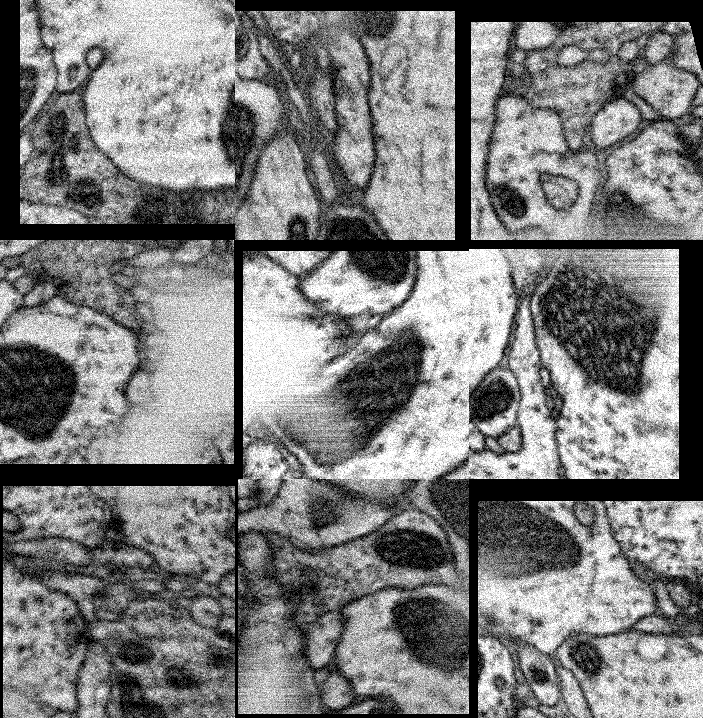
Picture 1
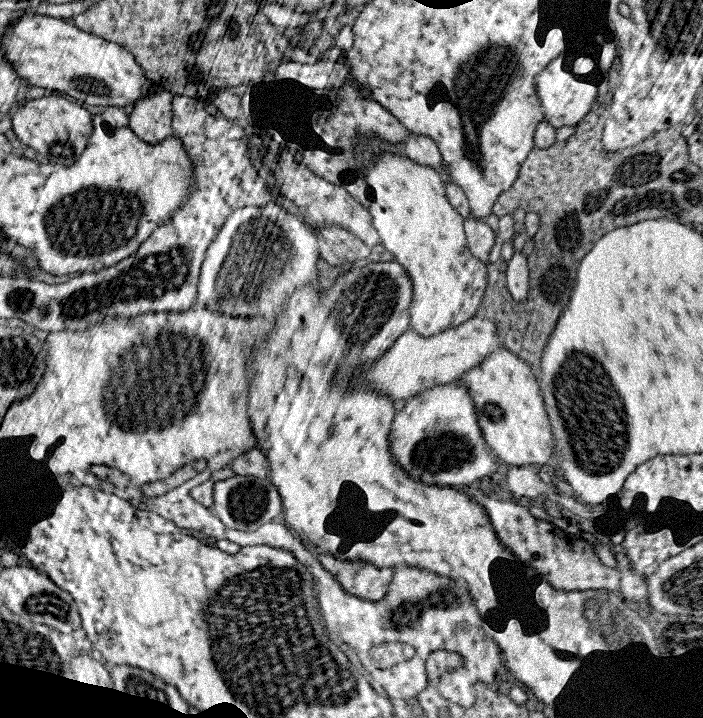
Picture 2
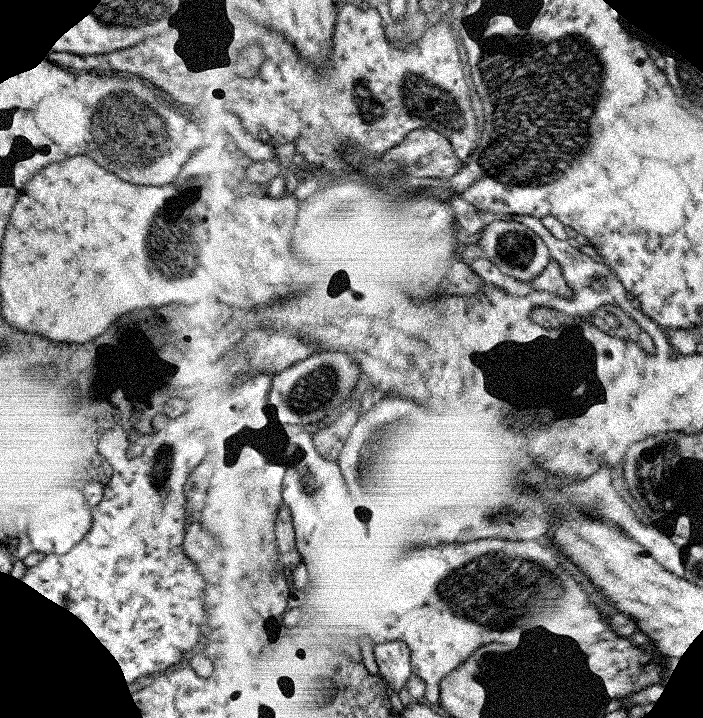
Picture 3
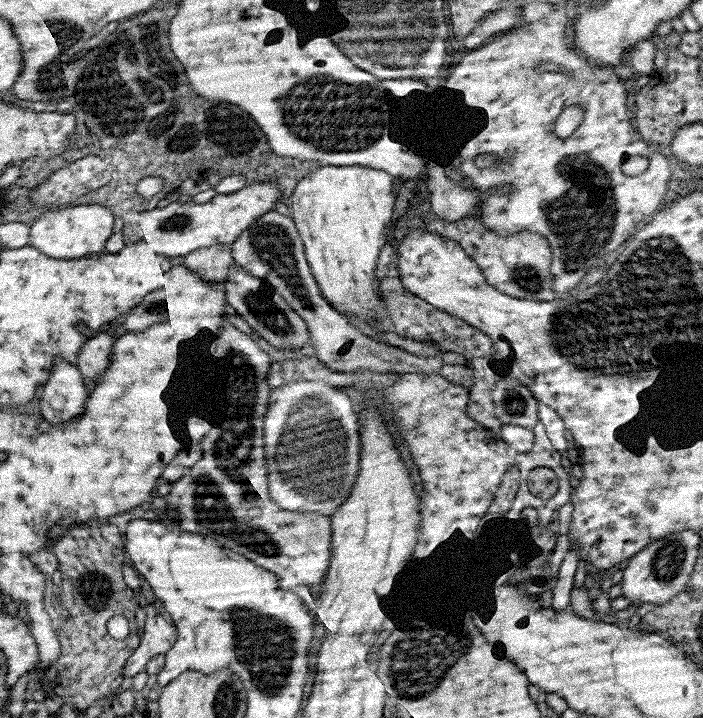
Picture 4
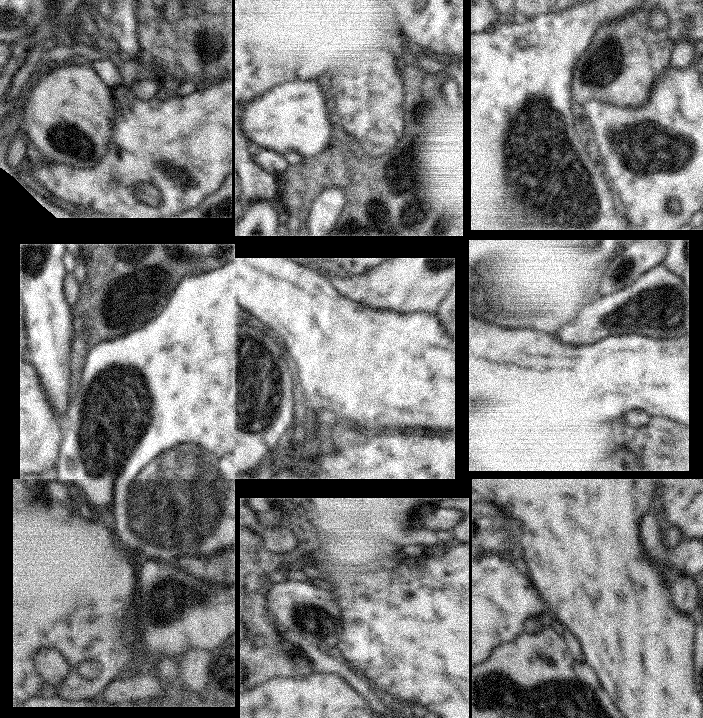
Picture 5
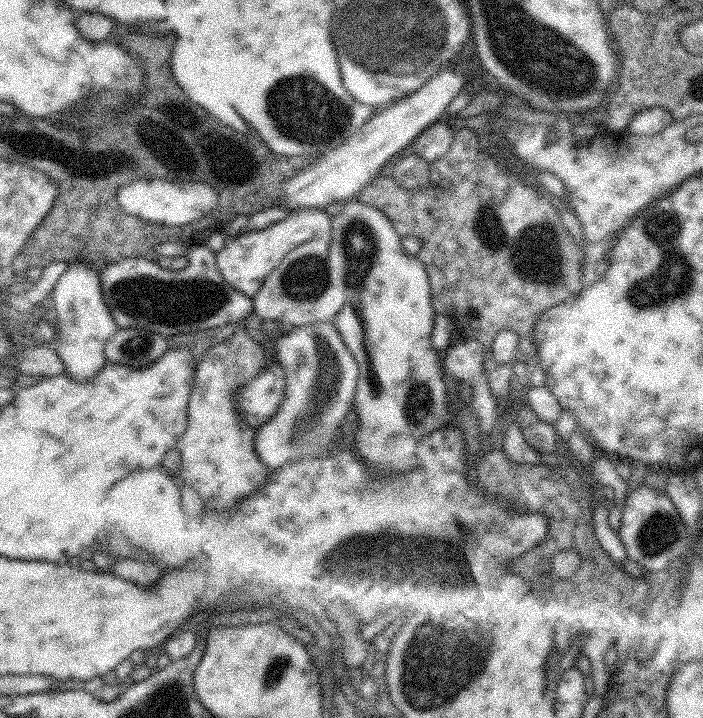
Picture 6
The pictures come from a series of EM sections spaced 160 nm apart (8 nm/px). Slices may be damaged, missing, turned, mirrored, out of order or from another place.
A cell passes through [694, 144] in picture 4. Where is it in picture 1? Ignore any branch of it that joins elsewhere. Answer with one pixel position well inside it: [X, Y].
[670, 91]

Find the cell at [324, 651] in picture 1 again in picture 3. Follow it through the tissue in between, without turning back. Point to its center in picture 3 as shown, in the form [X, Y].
[394, 659]

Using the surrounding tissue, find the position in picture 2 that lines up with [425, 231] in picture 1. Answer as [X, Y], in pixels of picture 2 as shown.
[427, 504]

